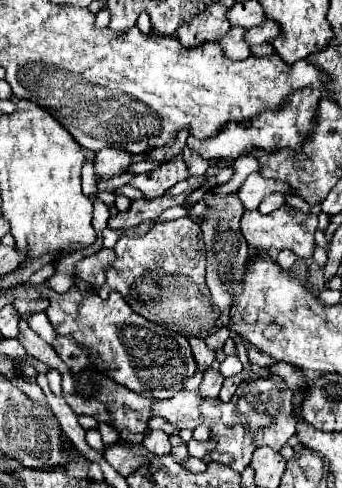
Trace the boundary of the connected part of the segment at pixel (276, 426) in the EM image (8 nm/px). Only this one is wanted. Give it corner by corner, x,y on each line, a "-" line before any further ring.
250,364
244,368
244,384
238,386
230,402
208,400
198,394
198,390
180,390
174,398
152,400
152,416
168,420
176,428
188,428
194,431
200,424
208,424
212,438
218,438
218,446
209,455
211,460
230,466
236,472
242,472
256,446
270,446
280,450
288,438
296,432
292,426
292,390
284,386
284,380
276,374
268,374
266,368

